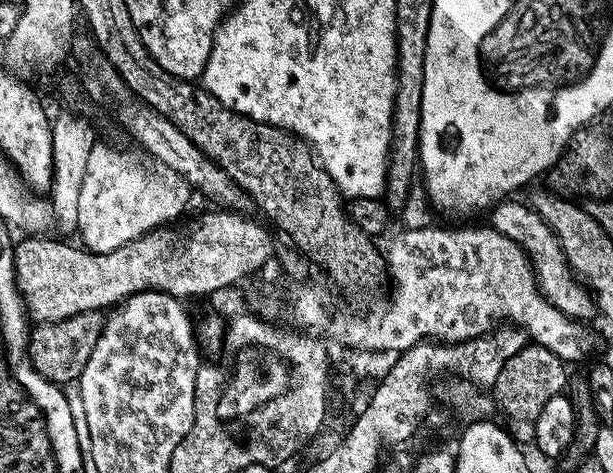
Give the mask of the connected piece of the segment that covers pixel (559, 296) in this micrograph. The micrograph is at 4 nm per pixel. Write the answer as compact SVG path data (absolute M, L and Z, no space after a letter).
M504 199L490 210L490 228L513 239L513 243L520 245L524 253L531 258L531 267L535 270L537 288L547 298L549 304L557 307L566 317L572 319L578 319L582 313L588 313L594 318L597 313L596 298L573 276L554 231L547 226L545 219L541 219L541 215L536 213L530 204L523 202L522 205L521 202L515 200Z

